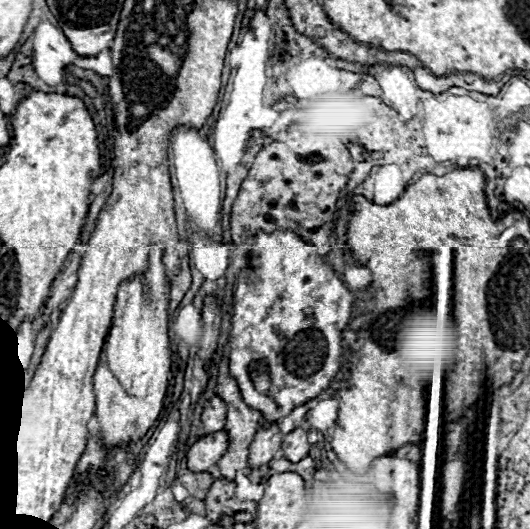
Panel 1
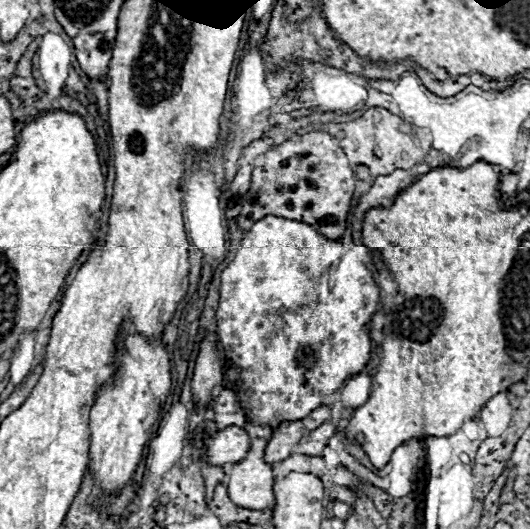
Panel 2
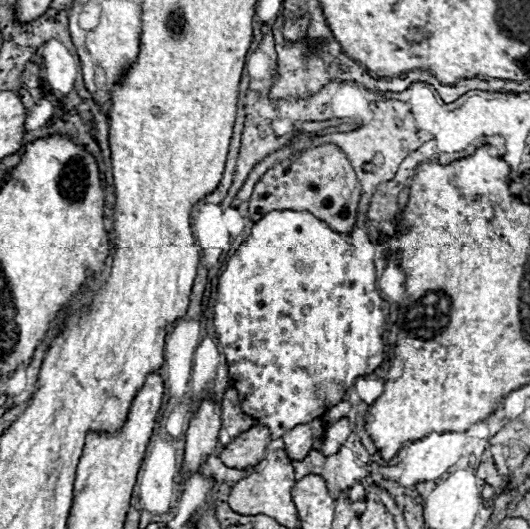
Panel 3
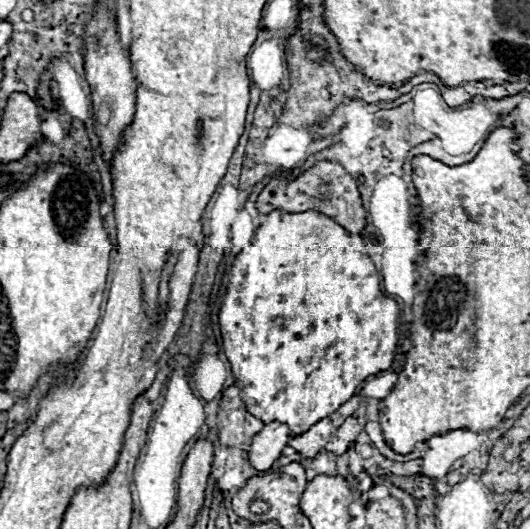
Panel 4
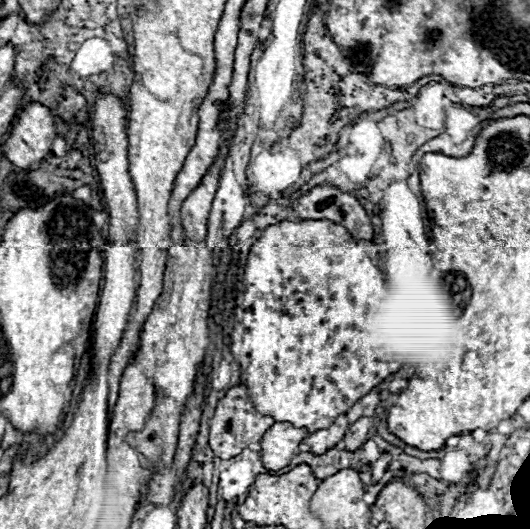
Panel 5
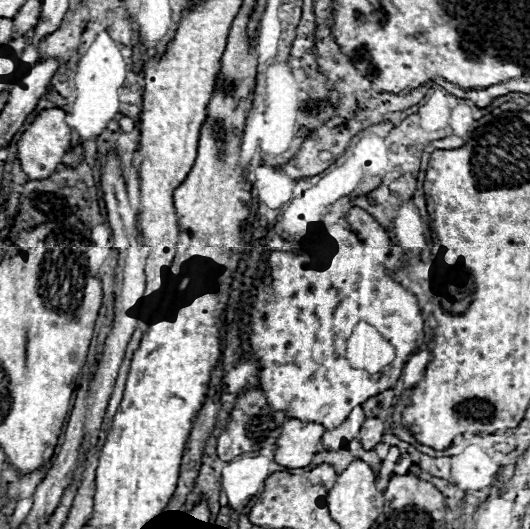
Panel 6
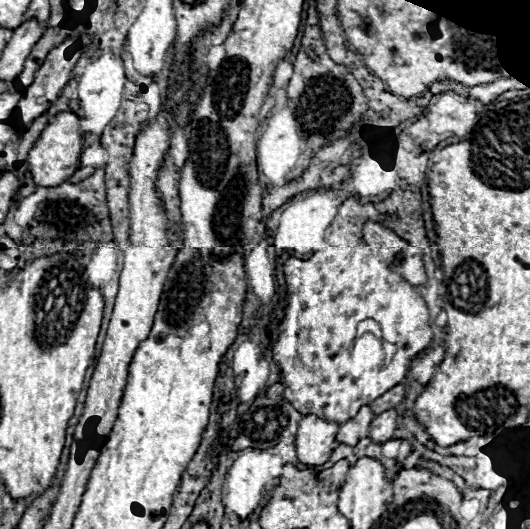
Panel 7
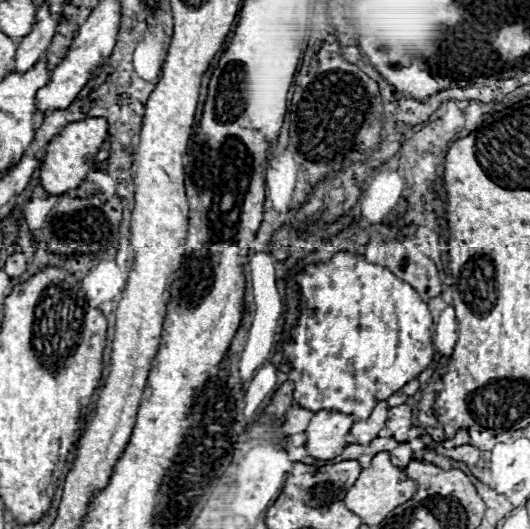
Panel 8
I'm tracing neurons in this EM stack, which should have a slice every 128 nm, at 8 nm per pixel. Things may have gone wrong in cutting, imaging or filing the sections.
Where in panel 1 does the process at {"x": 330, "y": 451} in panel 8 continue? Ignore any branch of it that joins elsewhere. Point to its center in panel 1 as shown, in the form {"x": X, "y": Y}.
{"x": 207, "y": 450}

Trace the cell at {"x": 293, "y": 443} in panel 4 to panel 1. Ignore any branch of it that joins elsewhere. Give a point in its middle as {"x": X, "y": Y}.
{"x": 268, "y": 442}

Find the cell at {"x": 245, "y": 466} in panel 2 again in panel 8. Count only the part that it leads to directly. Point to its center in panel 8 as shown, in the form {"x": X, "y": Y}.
{"x": 313, "y": 497}

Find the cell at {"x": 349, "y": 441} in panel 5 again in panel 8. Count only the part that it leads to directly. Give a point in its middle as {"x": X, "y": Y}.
{"x": 399, "y": 419}

